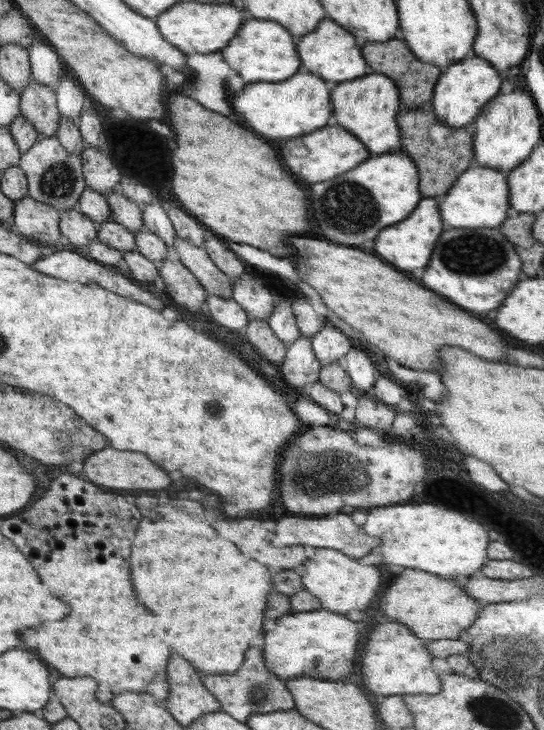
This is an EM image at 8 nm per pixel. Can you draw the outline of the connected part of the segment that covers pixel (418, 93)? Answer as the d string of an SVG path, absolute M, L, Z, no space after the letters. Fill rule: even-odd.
M390 39L385 43L369 42L362 46L366 62L369 62L370 71L381 73L393 78L400 88L401 108L403 111L414 109L428 100L432 100L434 90L441 80L443 70L436 65L418 61L416 54L410 50L403 39Z

